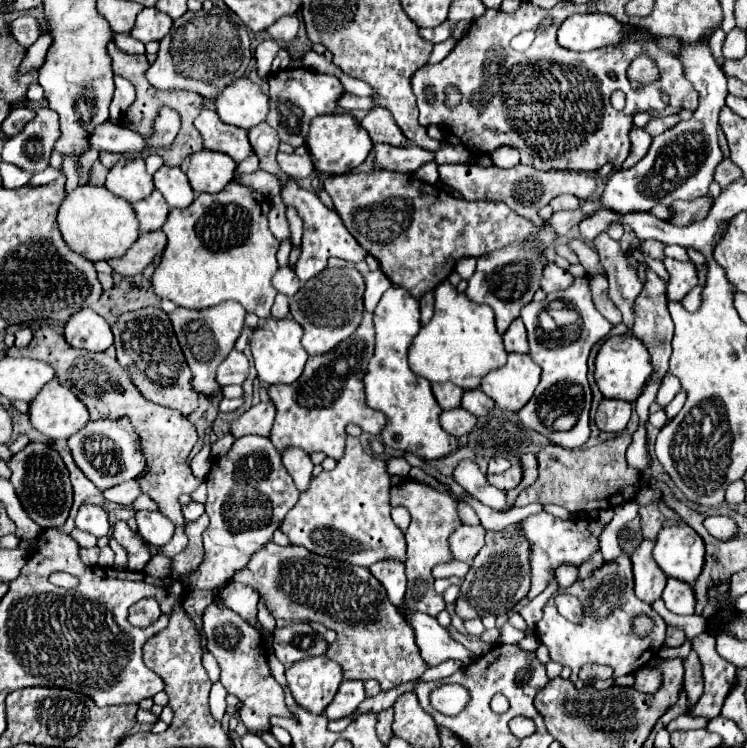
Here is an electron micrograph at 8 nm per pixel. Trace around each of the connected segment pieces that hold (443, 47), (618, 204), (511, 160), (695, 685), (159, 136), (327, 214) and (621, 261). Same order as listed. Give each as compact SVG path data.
M447 39L444 42L435 44L430 54L428 64L435 64L442 61L455 47L457 40Z
M704 38L698 44L690 44L684 48L676 40L660 40L660 46L666 50L672 50L680 54L680 60L686 68L686 78L694 84L694 88L700 94L700 106L694 112L690 120L684 120L676 124L674 128L666 130L664 134L656 136L652 142L652 148L648 150L648 156L640 160L640 164L628 168L628 170L616 170L610 174L606 188L598 200L584 200L576 210L562 210L554 212L552 218L544 224L556 232L556 236L564 236L572 226L580 224L582 220L590 218L600 208L614 210L618 214L628 212L650 212L656 214L662 220L672 218L672 210L668 206L656 206L654 204L672 204L674 200L694 200L708 194L708 186L714 180L714 168L722 160L722 152L718 146L718 114L724 108L724 98L728 94L726 90L726 76L716 66L710 50L708 50L708 38Z
M498 148L490 156L492 156L494 164L500 166L500 168L512 168L512 166L516 166L520 162L518 160L518 154L514 152L514 148Z
M692 650L688 654L688 658L684 660L684 690L688 694L690 706L698 702L698 698L702 696L702 688L704 688L704 678L702 678L702 664L698 654Z
M162 108L160 114L158 114L158 118L156 118L154 134L148 140L148 144L168 146L176 138L178 130L180 130L180 116L172 108Z
M288 180L286 186L282 188L282 198L284 198L286 206L294 206L298 210L300 218L304 220L302 254L300 254L296 266L294 266L294 272L300 278L300 282L306 282L312 276L316 276L318 272L322 272L326 268L326 260L330 256L336 256L336 258L342 258L342 260L348 260L348 262L360 262L360 260L366 258L368 252L346 230L346 226L342 224L342 218L338 216L338 212L328 208L328 206L324 206L322 200L314 192L306 190L306 188L300 188L296 184L296 180Z
M596 238L594 248L600 256L600 262L604 264L608 272L610 282L610 300L618 306L618 310L624 316L624 324L634 324L634 300L642 290L642 282L638 278L638 270L628 262L626 254L620 250L620 244L612 238Z

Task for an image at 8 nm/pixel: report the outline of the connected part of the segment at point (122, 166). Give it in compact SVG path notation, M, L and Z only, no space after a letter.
M122 158L110 170L106 188L128 202L138 202L154 192L154 178L146 172L142 158Z

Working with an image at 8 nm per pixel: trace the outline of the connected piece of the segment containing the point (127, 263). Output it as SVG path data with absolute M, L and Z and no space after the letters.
M162 230L146 232L140 234L140 238L132 244L128 254L124 254L122 258L108 260L108 264L122 276L134 276L142 272L148 264L152 264L152 260L158 254L162 254L164 248L166 248L166 234Z

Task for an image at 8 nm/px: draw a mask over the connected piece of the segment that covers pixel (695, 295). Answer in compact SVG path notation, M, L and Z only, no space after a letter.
M696 286L692 292L688 292L688 296L682 300L682 306L688 312L696 312L700 308L700 294L702 294L702 286Z

